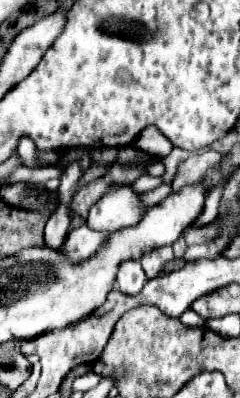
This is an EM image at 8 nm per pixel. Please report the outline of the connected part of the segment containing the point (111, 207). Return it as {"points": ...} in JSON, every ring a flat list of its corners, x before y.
{"points":[[112,186,100,200,90,208,86,218,88,228,98,232,116,232,120,228,136,224,146,214,138,194,130,186]]}

